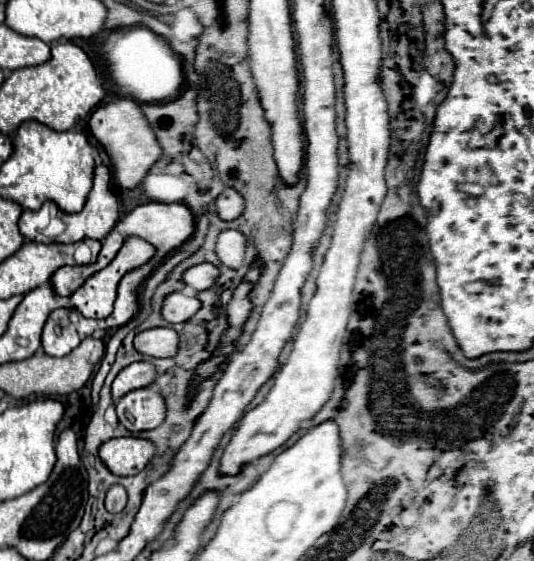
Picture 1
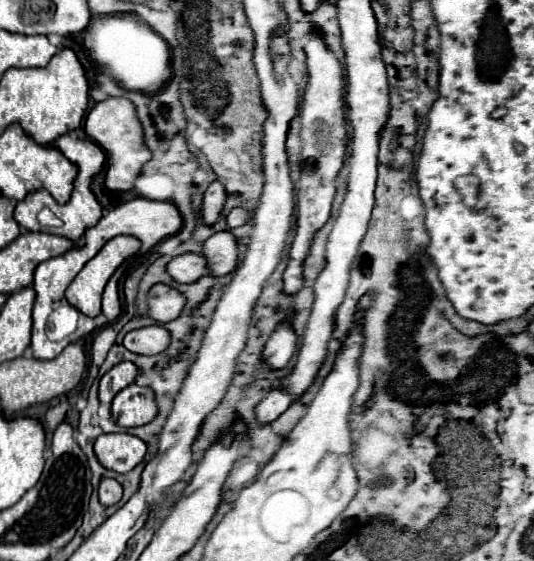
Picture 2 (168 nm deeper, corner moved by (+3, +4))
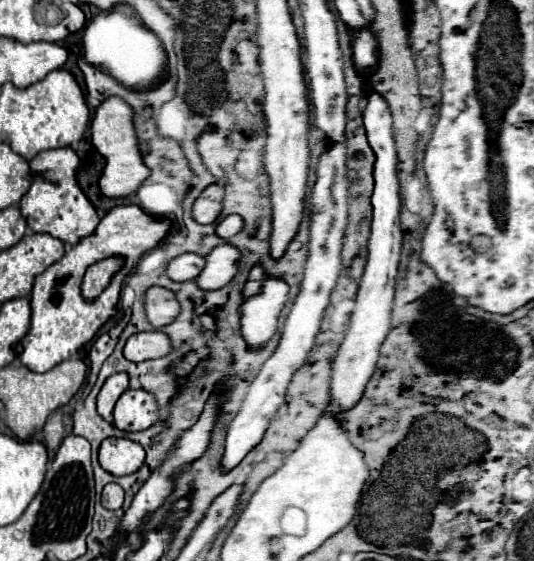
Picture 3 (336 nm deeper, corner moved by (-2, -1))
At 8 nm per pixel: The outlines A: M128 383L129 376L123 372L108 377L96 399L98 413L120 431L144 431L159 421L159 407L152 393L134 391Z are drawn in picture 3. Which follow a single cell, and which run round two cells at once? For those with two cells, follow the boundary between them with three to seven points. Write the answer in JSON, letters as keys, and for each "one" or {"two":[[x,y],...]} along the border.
{"A":{"two":[[128,388],[115,401],[112,409],[113,421]]}}

